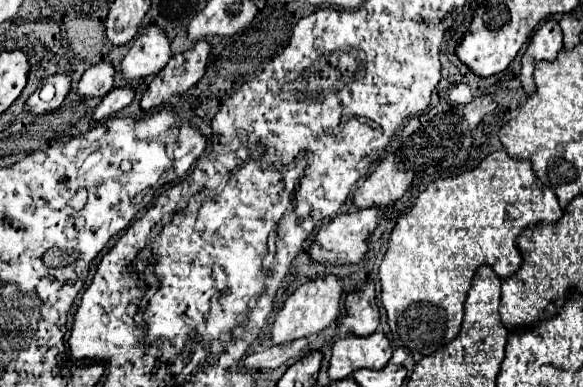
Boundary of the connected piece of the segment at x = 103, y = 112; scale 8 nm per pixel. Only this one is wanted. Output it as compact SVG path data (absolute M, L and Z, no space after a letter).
M129 84L127 86L117 86L101 100L101 104L93 112L93 118L97 122L103 120L103 118L109 118L115 112L123 110L125 106L129 106L133 102L133 98L135 98L135 88L133 86L129 86Z

